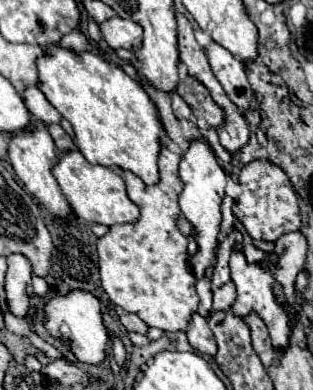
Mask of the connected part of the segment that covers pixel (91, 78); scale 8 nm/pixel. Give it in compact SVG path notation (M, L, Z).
M47 44L43 48L43 56L37 58L37 70L37 88L71 122L75 144L87 162L131 170L145 184L157 182L157 154L163 128L153 100L141 84L93 50L75 52L61 44Z

